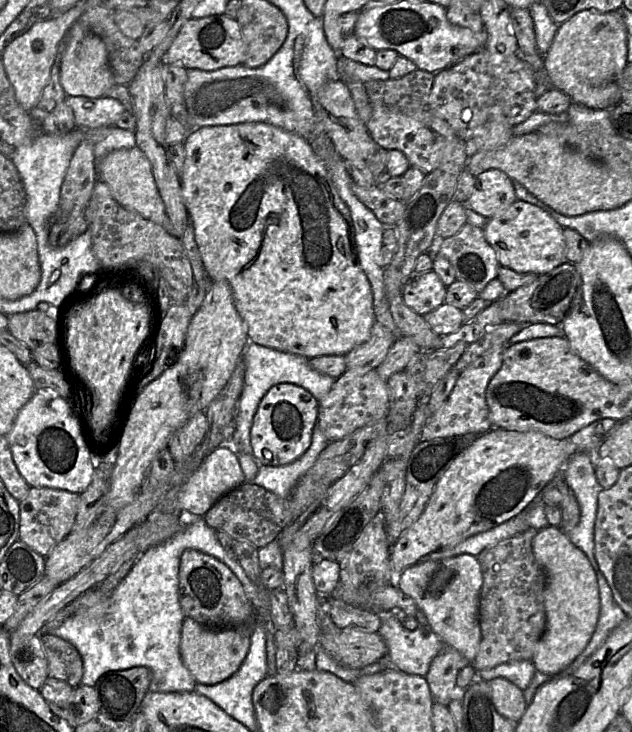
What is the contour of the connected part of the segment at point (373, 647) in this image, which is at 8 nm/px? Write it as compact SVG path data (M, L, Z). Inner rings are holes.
M378 632L321 633L318 647L349 669L361 669L387 657L386 643Z

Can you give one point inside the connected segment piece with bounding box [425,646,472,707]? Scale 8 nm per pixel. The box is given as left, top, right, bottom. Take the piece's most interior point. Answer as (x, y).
(441, 678)

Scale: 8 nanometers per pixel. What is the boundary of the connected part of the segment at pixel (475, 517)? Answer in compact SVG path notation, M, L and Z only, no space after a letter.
M492 428L491 430L479 435L479 437L474 441L474 443L468 447L461 455L459 455L454 462L452 463L452 465L445 471L445 473L442 475L442 477L439 479L439 481L436 484L436 487L430 497L430 499L428 500L423 512L421 513L421 515L419 516L419 518L409 527L407 528L404 533L400 536L400 538L398 540L396 540L391 547L390 550L390 564L391 564L391 568L393 570L394 576L395 578L397 578L397 584L398 584L398 575L405 570L407 567L412 566L418 562L421 561L421 558L423 558L424 556L438 551L438 550L442 550L442 549L446 549L446 548L451 548L454 547L456 545L458 545L459 543L463 542L464 540L466 540L467 538L491 530L505 522L507 522L508 520L510 520L511 518L515 517L516 515L518 515L519 513L521 513L543 490L543 487L546 486L550 481L553 480L553 478L558 475L558 473L560 473L563 469L564 466L566 465L567 461L575 454L579 452L579 450L575 447L575 445L569 440L569 438L563 438L563 439L554 439L552 437L549 437L541 432L538 431L515 431L515 430L506 430L503 428Z

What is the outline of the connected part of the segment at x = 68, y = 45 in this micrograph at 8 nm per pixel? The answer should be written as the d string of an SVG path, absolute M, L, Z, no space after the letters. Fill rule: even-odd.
M79 21L71 25L63 39L59 70L60 83L67 96L100 98L116 84L104 41L87 30Z

